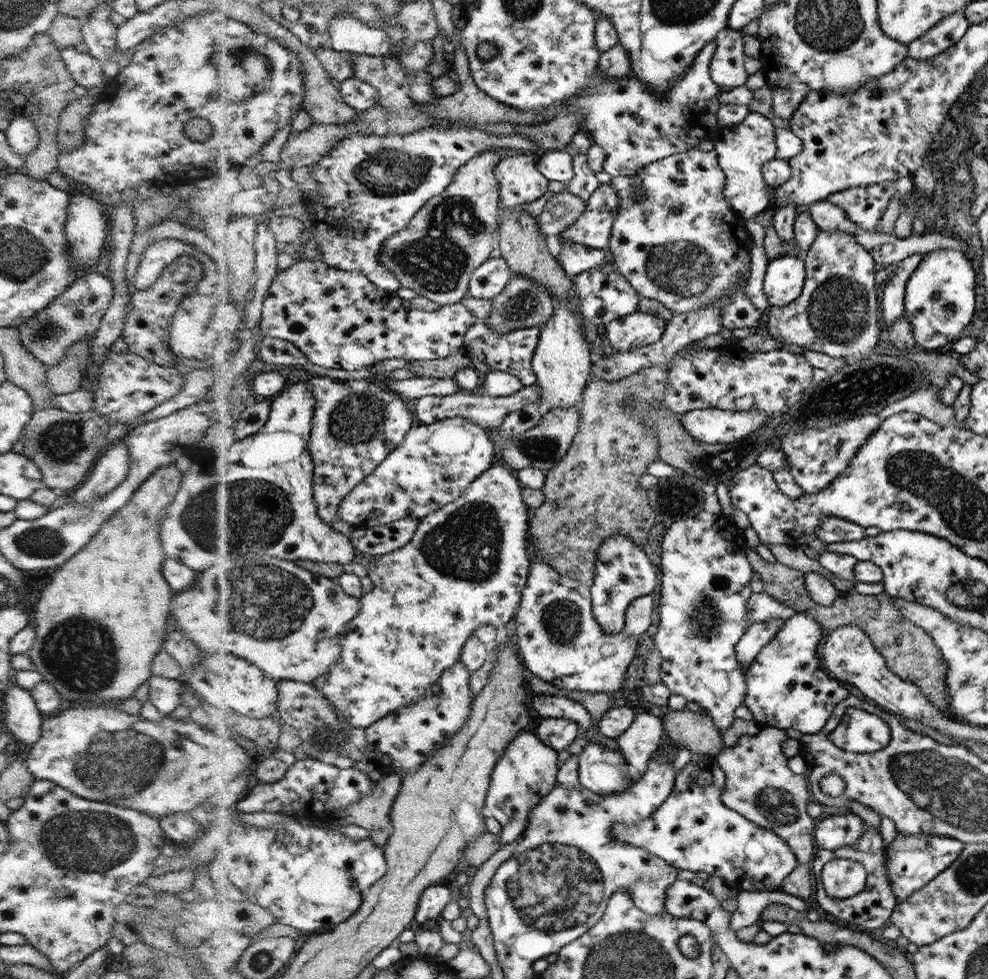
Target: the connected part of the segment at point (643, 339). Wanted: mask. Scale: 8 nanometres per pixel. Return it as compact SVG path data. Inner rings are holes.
M636 312L611 320L603 327L605 337L617 350L628 351L655 344L665 334L666 322L659 316Z

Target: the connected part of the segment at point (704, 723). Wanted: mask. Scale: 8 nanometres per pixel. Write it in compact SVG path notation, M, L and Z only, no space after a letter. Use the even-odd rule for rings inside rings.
M670 710L664 716L663 732L677 746L684 745L691 755L706 755L716 758L724 748L723 736L710 716L693 715Z

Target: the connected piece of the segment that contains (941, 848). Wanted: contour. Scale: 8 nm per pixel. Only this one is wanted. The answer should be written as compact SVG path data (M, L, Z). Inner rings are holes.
M902 834L886 846L886 863L891 887L895 894L897 904L906 900L912 893L924 889L933 878L944 873L950 865L960 857L965 844L956 838L938 836L937 834Z

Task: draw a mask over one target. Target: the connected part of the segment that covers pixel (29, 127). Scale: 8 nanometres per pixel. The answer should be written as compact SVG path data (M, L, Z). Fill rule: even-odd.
M15 113L9 127L5 130L5 137L11 146L12 152L22 154L26 158L39 143L39 132L35 124L25 116Z

